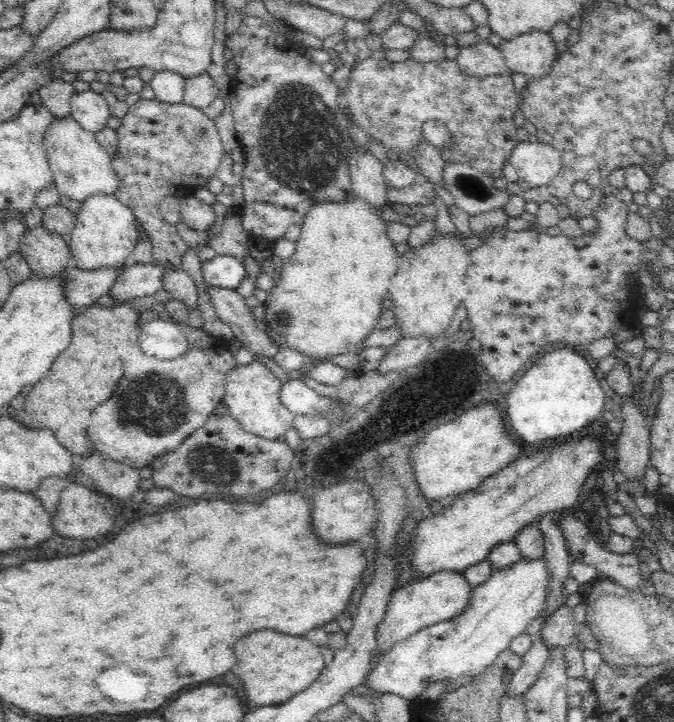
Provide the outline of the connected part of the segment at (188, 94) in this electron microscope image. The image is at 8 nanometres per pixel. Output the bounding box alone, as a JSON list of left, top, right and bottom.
[184,72,218,110]

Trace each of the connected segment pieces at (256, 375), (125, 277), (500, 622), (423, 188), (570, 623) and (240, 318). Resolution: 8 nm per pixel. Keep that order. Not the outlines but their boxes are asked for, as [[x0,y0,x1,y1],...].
[[223,360,294,440],[108,260,164,304],[365,556,548,701],[387,171,436,207],[539,605,578,650],[206,285,279,360]]

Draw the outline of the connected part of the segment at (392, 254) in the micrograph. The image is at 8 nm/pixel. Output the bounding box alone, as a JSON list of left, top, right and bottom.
[264,197,400,362]

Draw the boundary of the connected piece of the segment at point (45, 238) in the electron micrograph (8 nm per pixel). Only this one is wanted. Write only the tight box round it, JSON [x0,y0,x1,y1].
[20,225,72,277]

